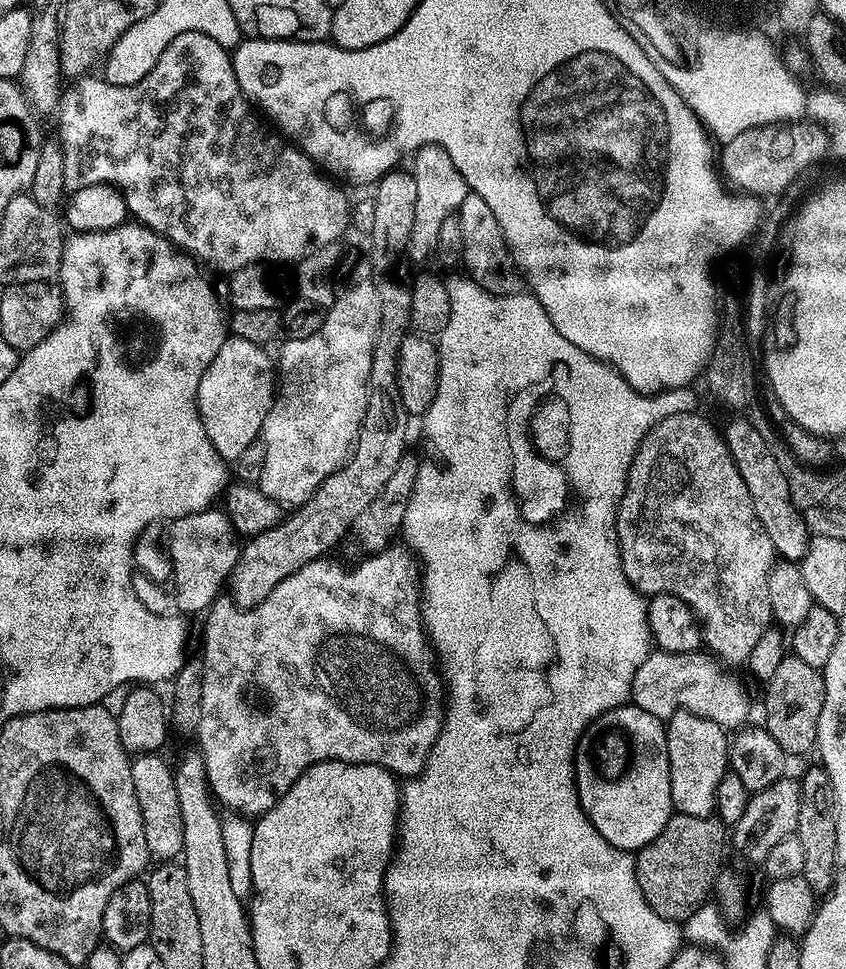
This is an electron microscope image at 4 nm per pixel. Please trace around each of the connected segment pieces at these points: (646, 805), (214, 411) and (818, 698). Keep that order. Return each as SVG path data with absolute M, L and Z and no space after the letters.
M619 704L580 735L574 763L582 810L606 842L635 853L662 834L662 826L674 814L665 721L646 714L637 704Z
M229 335L222 342L218 354L214 354L214 362L206 366L206 374L202 374L202 382L198 382L198 410L202 418L202 426L206 426L206 438L218 450L225 462L234 462L250 442L260 439L260 431L266 422L266 414L272 405L272 397L278 387L274 375L274 360L267 356L265 349L254 342L246 342L246 338Z
M785 654L775 661L772 673L768 676L768 685L764 688L763 727L782 746L789 757L804 756L816 748L818 718L822 718L824 701L824 677L821 669L806 666L802 658Z

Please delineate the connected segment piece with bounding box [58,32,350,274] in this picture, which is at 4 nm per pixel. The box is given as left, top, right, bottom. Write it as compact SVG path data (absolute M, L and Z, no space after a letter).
M201 32L178 34L178 38L171 40L162 50L162 54L156 57L152 63L152 69L142 78L142 82L138 82L134 86L118 86L96 74L85 74L73 79L69 84L72 85L69 88L67 85L60 93L58 109L58 117L60 116L58 139L66 158L64 173L66 174L67 191L73 193L86 186L109 184L119 192L120 197L128 207L129 217L135 223L143 224L149 231L163 236L172 244L173 248L187 254L201 265L209 264L210 267L217 268L221 274L227 274L251 264L265 266L289 264L292 266L302 258L314 254L314 250L322 250L326 246L337 243L341 239L339 236L344 231L349 231L350 201L348 202L347 194L339 188L341 185L329 179L317 165L312 163L312 159L306 153L296 147L295 143L289 142L271 131L268 133L256 121L257 113L248 97L244 95L238 78L234 74L229 49L223 48L218 42L214 42L214 38Z

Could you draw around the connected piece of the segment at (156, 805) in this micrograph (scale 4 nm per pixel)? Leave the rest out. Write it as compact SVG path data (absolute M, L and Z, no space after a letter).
M154 752L137 755L132 760L130 778L134 778L134 794L142 814L142 830L146 833L149 857L160 862L172 862L184 851L184 831L182 810L178 806L176 774L173 765L167 764L162 757Z

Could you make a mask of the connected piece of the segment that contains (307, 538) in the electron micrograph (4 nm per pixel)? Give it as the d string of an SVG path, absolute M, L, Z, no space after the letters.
M377 279L375 285L380 294L380 325L370 358L368 405L358 438L344 465L327 476L305 504L289 511L279 524L270 530L262 530L262 534L251 537L241 547L240 557L230 577L230 595L241 608L253 608L268 597L278 582L290 578L290 574L302 570L302 566L331 553L328 551L347 532L349 535L358 514L362 514L362 510L366 510L366 506L370 506L370 502L383 492L385 482L406 455L407 448L404 447L408 444L410 417L398 394L396 367L402 338L410 332L411 294L405 285L403 288L392 280Z

